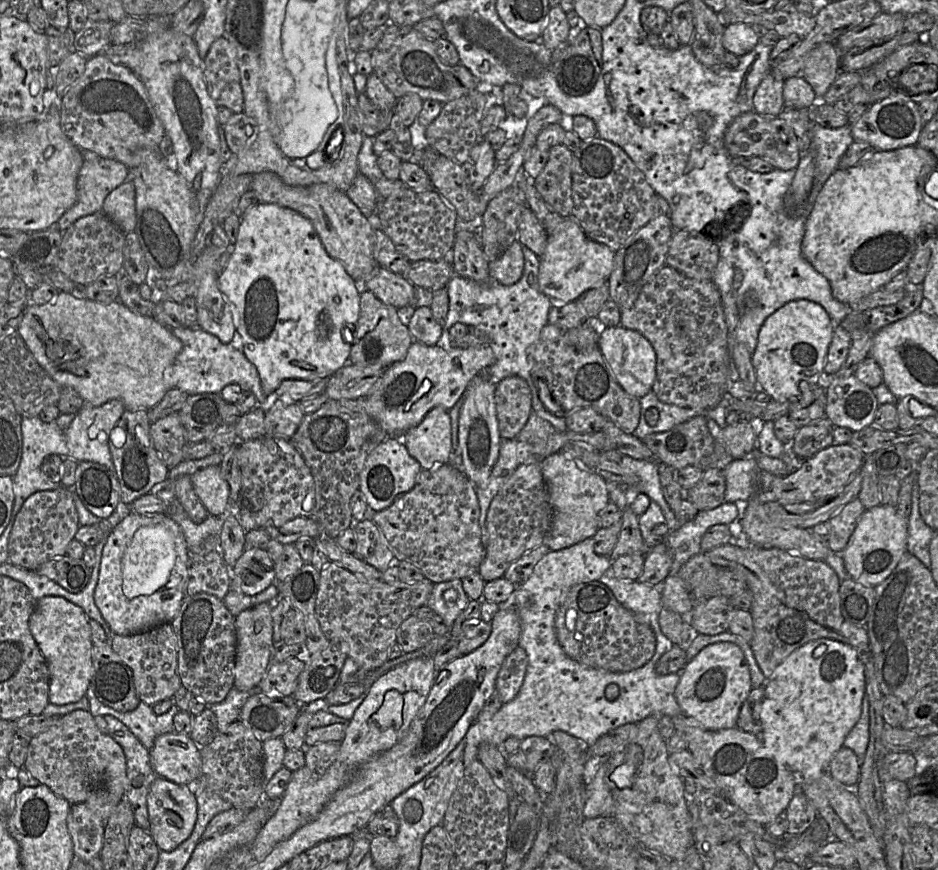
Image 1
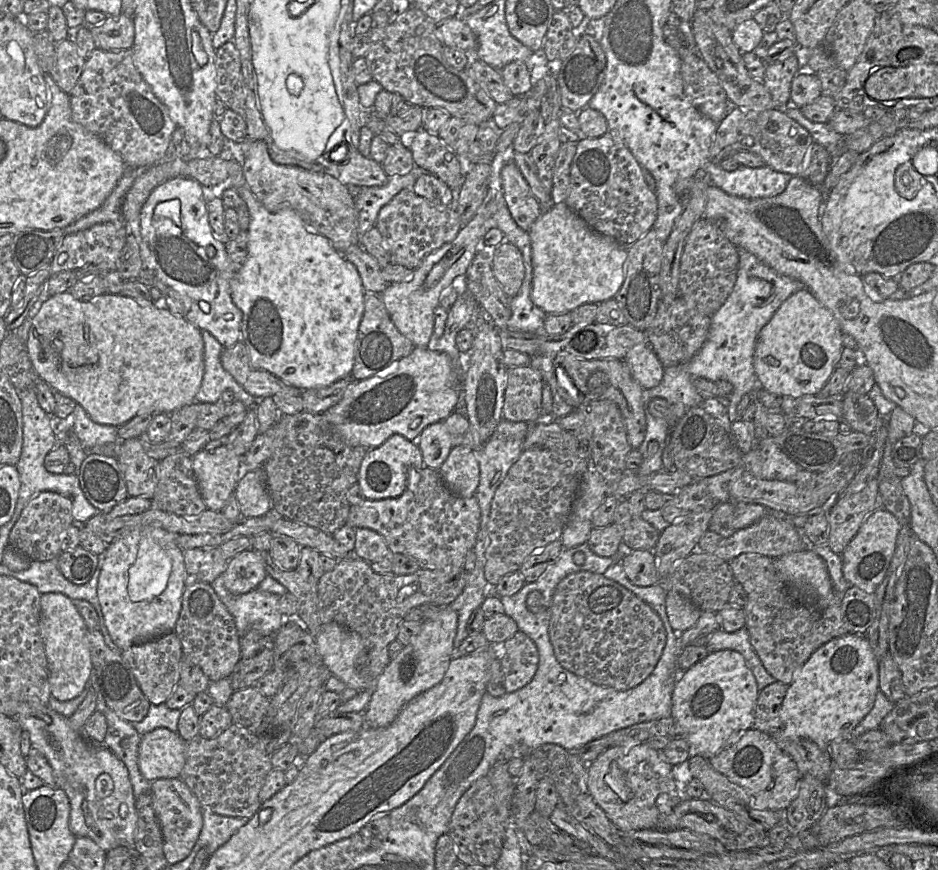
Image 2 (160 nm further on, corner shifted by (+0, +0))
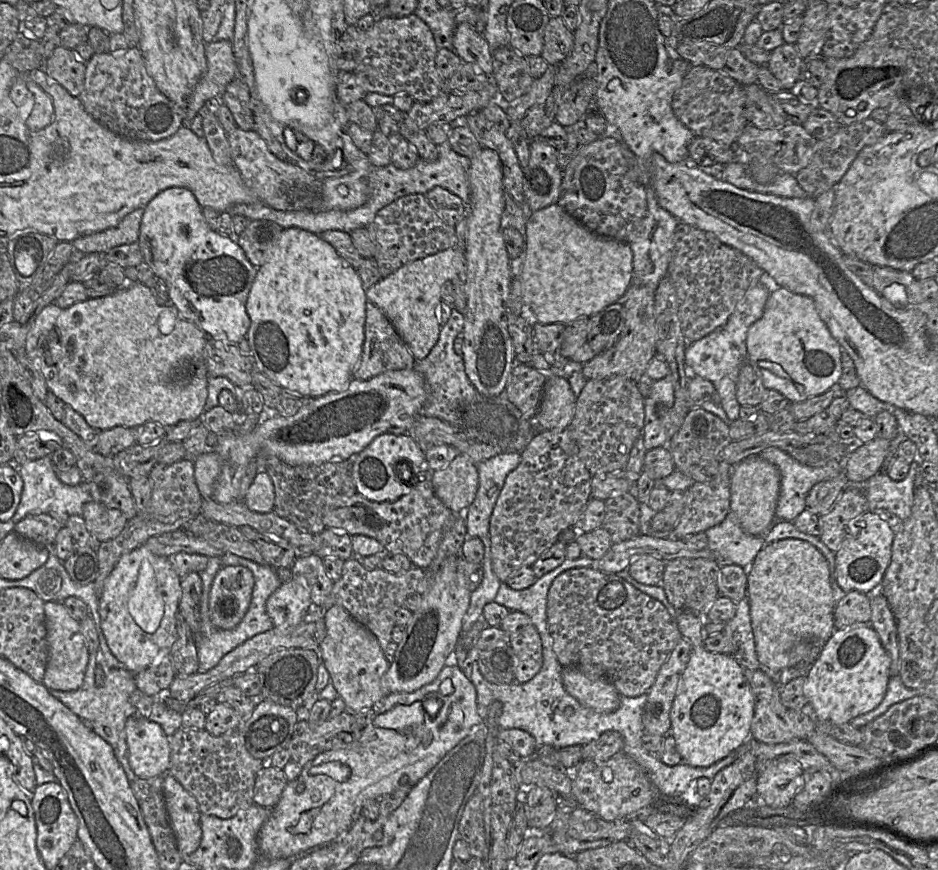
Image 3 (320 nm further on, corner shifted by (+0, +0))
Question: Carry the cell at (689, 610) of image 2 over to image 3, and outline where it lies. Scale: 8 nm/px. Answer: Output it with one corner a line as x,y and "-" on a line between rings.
683,611
677,612
677,625
680,633
683,636
683,639
685,639
691,645
691,658
681,677
681,681
679,683
679,692
677,693
673,702
673,706
670,712
671,729
668,734
672,734
672,736
675,738
677,749
683,759
683,763
687,763
694,767
709,767
727,757
734,750
738,749
744,743
745,738
751,734
751,724
754,716
755,707
754,696
751,687
744,675
744,668
733,655
712,653
705,649
704,640
709,637
705,630
705,626
706,624
711,623
705,619
705,615
695,615
691,612

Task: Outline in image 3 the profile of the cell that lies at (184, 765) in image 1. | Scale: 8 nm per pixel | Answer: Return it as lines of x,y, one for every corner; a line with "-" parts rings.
133,715
125,724
129,765
141,779
164,776
169,769
170,744
161,726

